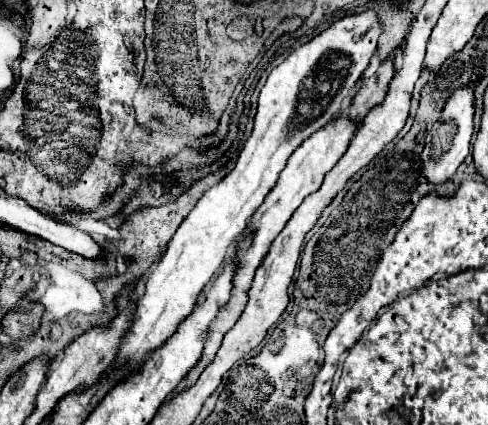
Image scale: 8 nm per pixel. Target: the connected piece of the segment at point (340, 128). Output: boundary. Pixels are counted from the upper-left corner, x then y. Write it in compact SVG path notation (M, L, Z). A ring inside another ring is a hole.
M342 114L338 118L332 118L330 122L326 122L326 126L322 126L320 130L316 130L310 138L306 138L306 142L302 142L302 146L298 146L298 150L290 156L290 162L286 164L286 168L282 170L276 186L270 190L270 194L266 196L266 200L262 202L262 206L254 212L252 216L252 222L250 226L242 232L248 234L248 232L254 232L254 242L252 246L246 250L246 252L240 252L238 254L238 260L240 260L240 268L238 268L238 276L234 278L234 290L232 290L232 298L230 302L222 308L222 312L218 314L218 320L212 324L210 328L210 338L206 340L206 346L204 346L204 352L202 352L202 358L200 362L194 366L194 370L190 370L190 374L186 376L186 380L182 382L180 388L188 388L194 384L194 378L198 378L198 374L202 374L202 368L206 366L206 362L210 362L222 342L222 336L226 334L226 330L230 330L230 326L234 326L234 322L238 320L238 314L242 314L242 308L246 306L246 290L250 288L252 284L252 278L254 278L254 270L260 266L262 258L268 254L268 248L272 244L272 240L278 236L278 232L286 226L286 222L290 220L290 216L294 214L294 210L302 204L302 200L306 196L310 196L312 192L316 192L324 180L324 176L336 166L336 162L342 158L342 154L346 154L354 134L358 132L360 124L354 122L348 114Z

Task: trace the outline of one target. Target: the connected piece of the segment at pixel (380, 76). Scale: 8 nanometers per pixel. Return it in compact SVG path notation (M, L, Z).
M398 48L392 50L382 60L382 64L380 64L380 68L378 68L378 72L374 76L362 80L362 88L358 90L358 94L354 96L352 106L350 106L350 114L358 116L358 122L362 122L362 118L366 116L366 112L372 106L382 102L382 96L384 96L384 92L388 88L388 82L394 76L394 56L396 56L396 52L398 52Z

